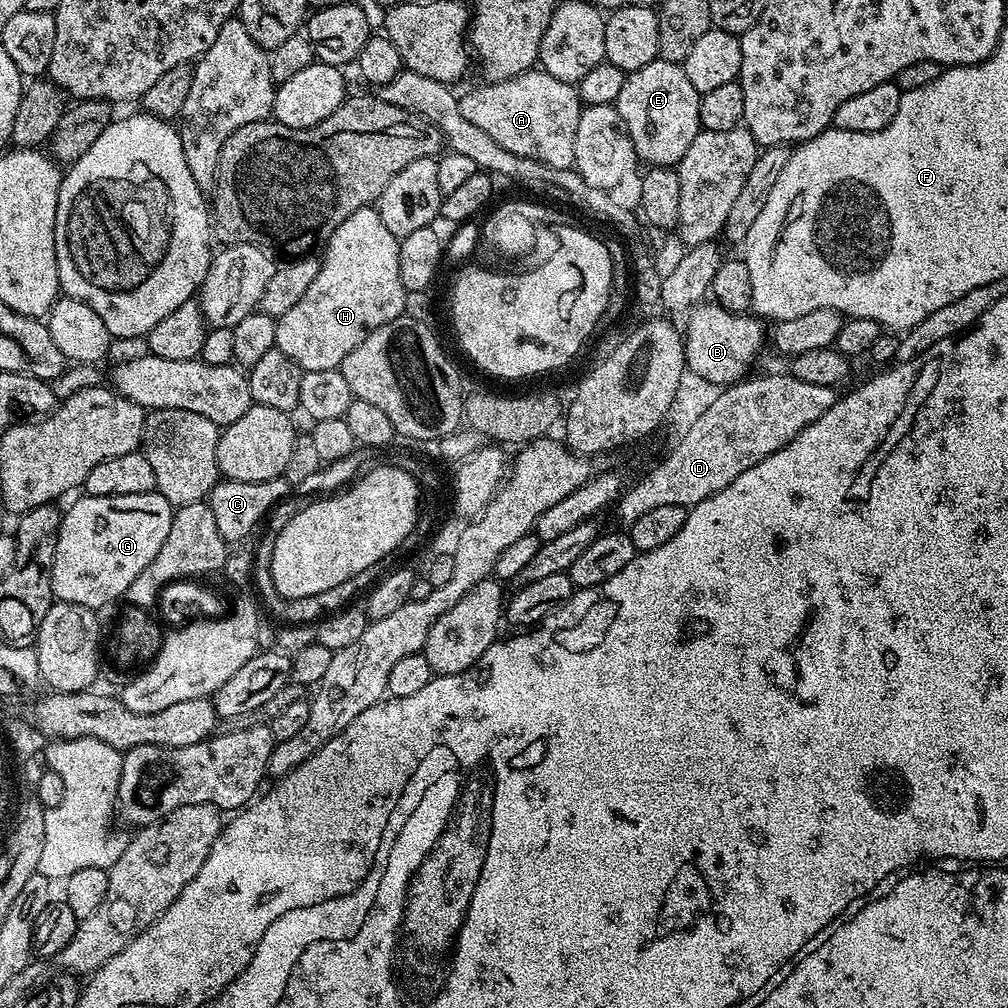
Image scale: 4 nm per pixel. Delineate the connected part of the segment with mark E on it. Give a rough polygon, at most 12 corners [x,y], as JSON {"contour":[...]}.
{"contour":[[659,58],[627,73],[615,109],[641,161],[680,163],[701,93]]}

